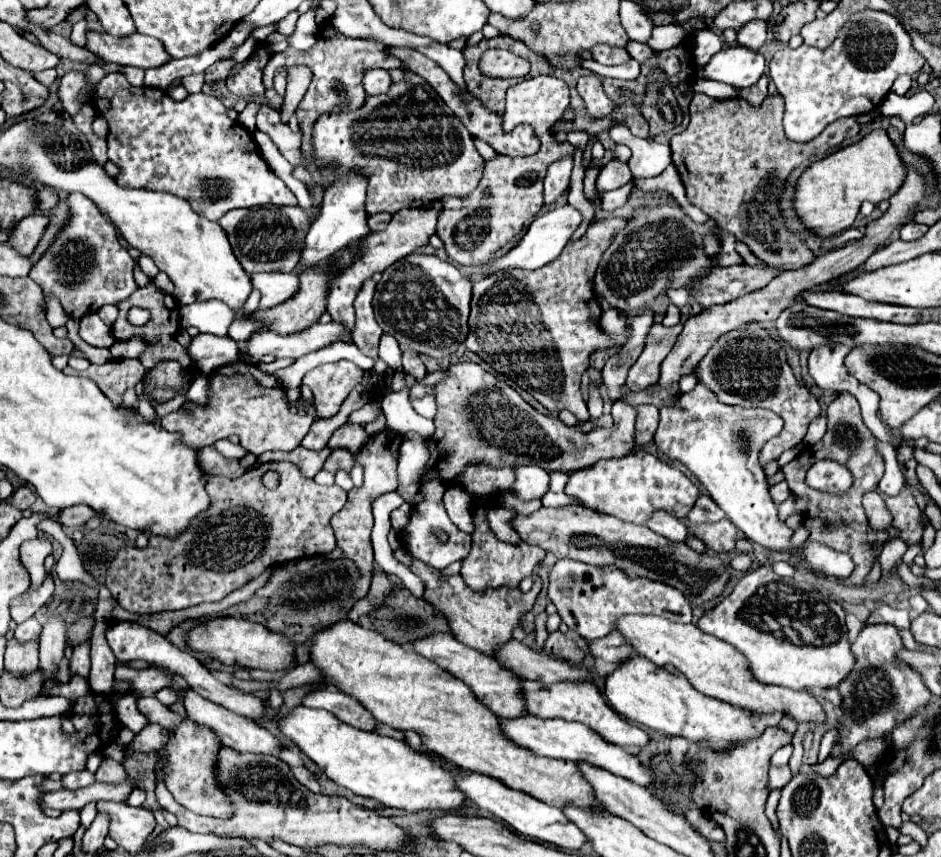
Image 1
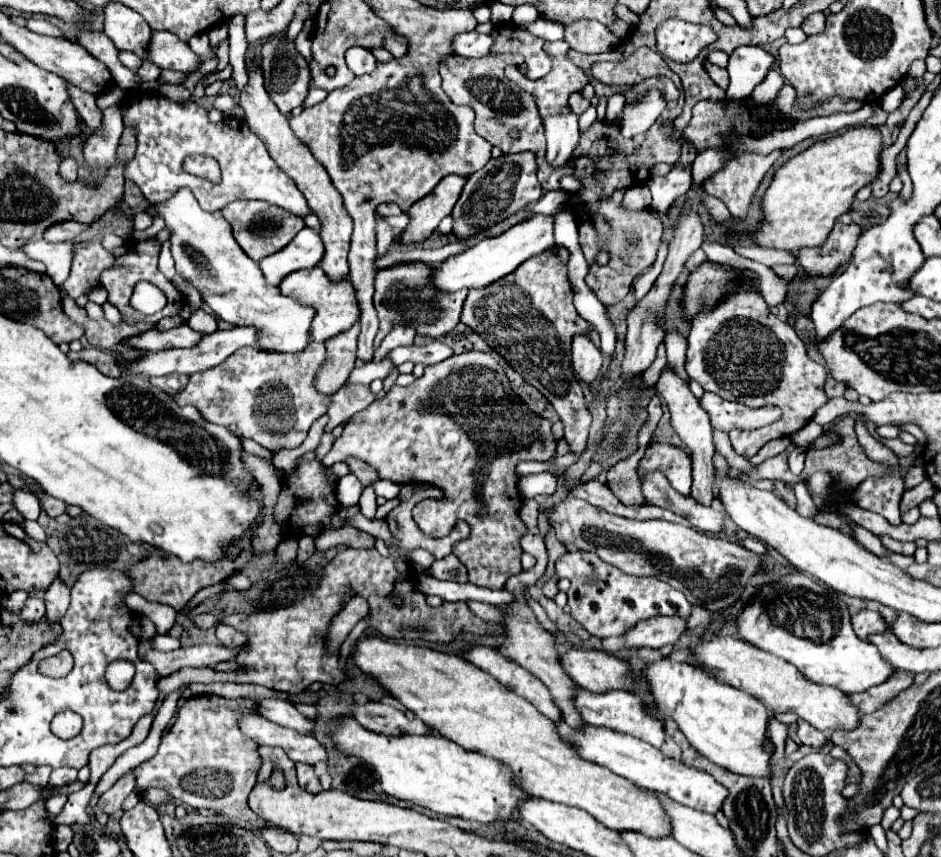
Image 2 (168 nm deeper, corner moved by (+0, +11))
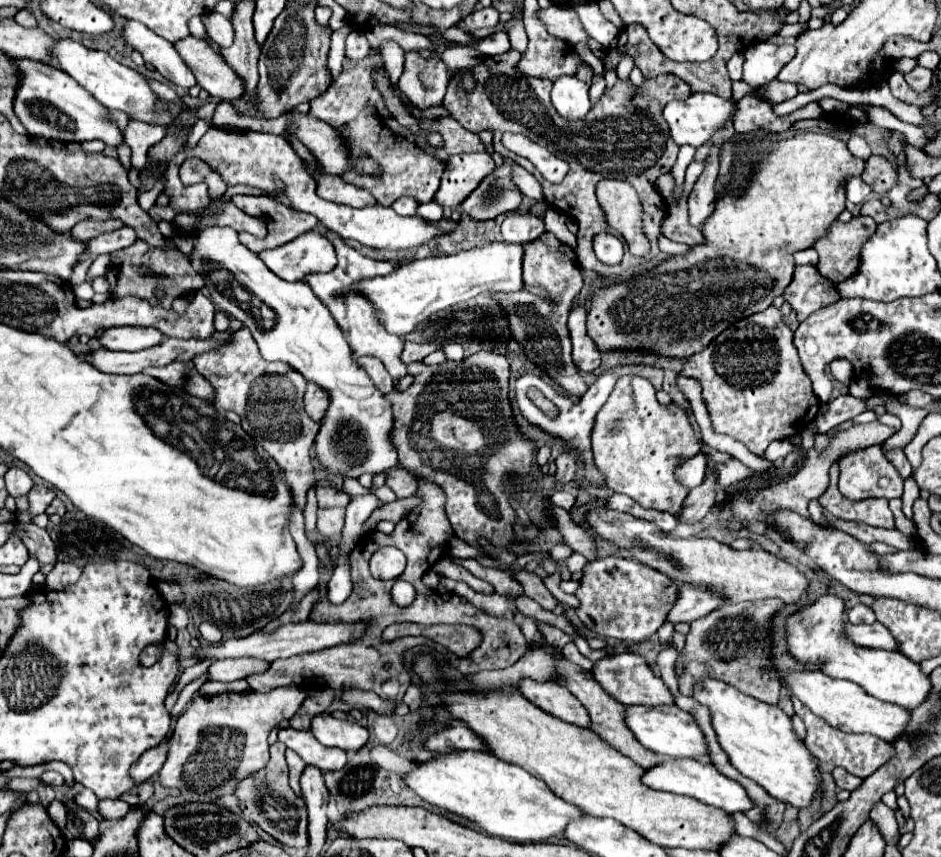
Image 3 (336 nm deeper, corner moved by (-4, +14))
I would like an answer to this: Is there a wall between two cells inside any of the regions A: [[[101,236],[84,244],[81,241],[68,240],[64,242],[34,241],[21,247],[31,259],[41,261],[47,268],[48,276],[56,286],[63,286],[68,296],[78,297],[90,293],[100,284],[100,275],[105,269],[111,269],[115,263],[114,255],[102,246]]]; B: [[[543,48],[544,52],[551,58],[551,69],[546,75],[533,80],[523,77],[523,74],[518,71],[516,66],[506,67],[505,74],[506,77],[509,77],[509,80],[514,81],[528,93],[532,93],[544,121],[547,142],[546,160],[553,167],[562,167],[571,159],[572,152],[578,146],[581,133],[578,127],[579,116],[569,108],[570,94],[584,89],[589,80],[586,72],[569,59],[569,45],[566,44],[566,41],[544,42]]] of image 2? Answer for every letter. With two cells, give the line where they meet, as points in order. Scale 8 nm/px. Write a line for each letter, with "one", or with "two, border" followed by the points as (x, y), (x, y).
A: two, border (83, 244), (79, 245), (73, 253), (69, 273), (63, 281), (63, 285)
B: two, border (569, 109), (552, 113), (543, 120)

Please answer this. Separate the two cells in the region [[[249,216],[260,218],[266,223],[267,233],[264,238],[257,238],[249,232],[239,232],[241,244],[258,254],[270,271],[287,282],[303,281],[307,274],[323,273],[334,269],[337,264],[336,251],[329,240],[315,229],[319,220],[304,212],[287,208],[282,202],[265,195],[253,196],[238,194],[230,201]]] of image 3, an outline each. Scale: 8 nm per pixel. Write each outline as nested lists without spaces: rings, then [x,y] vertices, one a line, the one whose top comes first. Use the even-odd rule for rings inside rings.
[[[238,194],[232,196],[230,202],[237,208],[243,210],[246,214],[249,214],[249,216],[260,218],[266,223],[267,233],[264,238],[257,238],[246,231],[239,232],[239,240],[241,244],[245,244],[256,254],[264,250],[278,248],[279,246],[285,245],[287,242],[294,241],[294,238],[301,237],[305,232],[311,232],[311,230],[314,230],[319,223],[319,220],[317,220],[315,216],[311,216],[304,212],[294,211],[293,209],[287,208],[287,206],[282,204],[282,202],[273,200],[273,198],[268,198],[265,195],[246,196],[245,194]]]
[[[316,229],[258,256],[270,271],[287,282],[303,281],[307,274],[323,273],[337,264],[334,246]]]

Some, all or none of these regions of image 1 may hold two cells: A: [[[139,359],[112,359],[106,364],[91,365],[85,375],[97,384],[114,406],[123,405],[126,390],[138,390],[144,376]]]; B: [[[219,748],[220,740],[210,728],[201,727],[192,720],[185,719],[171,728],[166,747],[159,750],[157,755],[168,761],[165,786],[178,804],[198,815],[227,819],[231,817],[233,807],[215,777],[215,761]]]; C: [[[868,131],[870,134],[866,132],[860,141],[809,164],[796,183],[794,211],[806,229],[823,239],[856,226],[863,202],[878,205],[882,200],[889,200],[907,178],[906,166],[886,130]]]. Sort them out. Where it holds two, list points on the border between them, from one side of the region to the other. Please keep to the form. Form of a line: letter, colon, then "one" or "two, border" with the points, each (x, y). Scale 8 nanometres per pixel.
A: one
B: one
C: one

